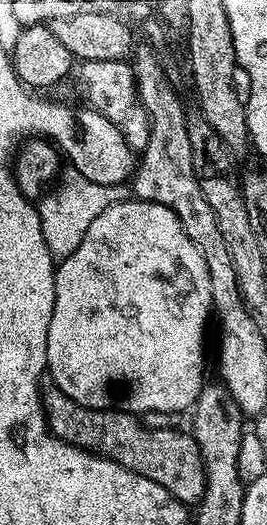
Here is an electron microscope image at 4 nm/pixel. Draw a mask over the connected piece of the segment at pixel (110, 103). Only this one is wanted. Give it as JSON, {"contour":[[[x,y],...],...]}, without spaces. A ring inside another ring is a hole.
{"contour":[[[116,58],[115,60],[91,60],[81,62],[76,67],[75,78],[81,85],[81,94],[86,98],[92,109],[98,110],[127,140],[127,144],[135,152],[147,148],[149,139],[149,117],[137,95],[137,77],[133,75],[133,67],[128,61]]]}

